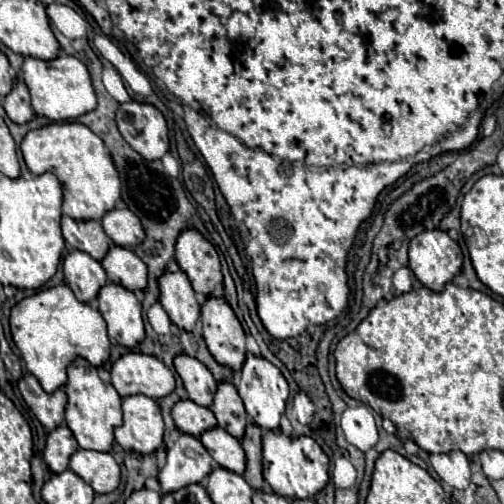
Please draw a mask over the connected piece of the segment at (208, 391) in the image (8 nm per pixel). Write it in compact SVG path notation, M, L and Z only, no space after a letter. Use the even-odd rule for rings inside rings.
M176 357L174 367L184 381L188 397L198 405L210 407L218 383L206 365L202 365L202 361L194 361L194 357Z

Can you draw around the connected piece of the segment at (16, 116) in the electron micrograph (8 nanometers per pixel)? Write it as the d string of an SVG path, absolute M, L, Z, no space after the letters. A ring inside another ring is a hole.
M22 79L14 81L14 87L4 97L2 107L14 123L26 123L34 117L34 111L32 111L32 105L30 105L30 91L28 91L28 87Z

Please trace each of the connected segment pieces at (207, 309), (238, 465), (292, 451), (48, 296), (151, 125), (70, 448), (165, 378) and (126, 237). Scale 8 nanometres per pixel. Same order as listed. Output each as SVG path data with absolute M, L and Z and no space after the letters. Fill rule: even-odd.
M210 297L202 305L202 337L208 351L222 365L240 369L246 359L244 329L224 297Z
M222 427L206 429L200 435L200 441L204 443L208 453L220 467L234 471L234 473L244 473L244 467L246 467L244 449L236 437L230 437L230 433L226 433L226 429Z
M270 429L262 435L262 451L264 479L268 487L278 495L284 495L288 499L310 499L328 483L330 459L312 437L288 437L280 429Z
M66 283L42 289L14 305L10 315L10 331L22 353L26 369L40 381L46 393L52 393L66 383L66 367L72 359L84 357L88 363L98 367L110 355L106 321L102 321L98 309L78 301Z
M128 101L118 107L116 123L126 143L146 159L160 159L168 151L164 115L150 103Z
M60 425L54 431L50 431L46 439L44 461L48 463L52 473L62 473L68 469L68 459L76 449L78 449L78 441L74 441L74 433L70 433L66 425Z
M128 351L118 361L114 361L110 377L114 389L122 397L142 393L152 399L160 399L174 389L172 371L162 365L158 357L138 351Z
M110 209L104 213L104 217L100 219L106 235L122 247L134 247L138 243L144 241L144 229L142 223L138 221L138 217L134 217L134 213L130 213L130 209Z

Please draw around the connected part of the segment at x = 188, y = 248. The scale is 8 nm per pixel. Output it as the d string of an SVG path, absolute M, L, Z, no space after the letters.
M184 229L176 241L176 261L186 271L200 297L222 295L220 259L212 243L198 229Z

